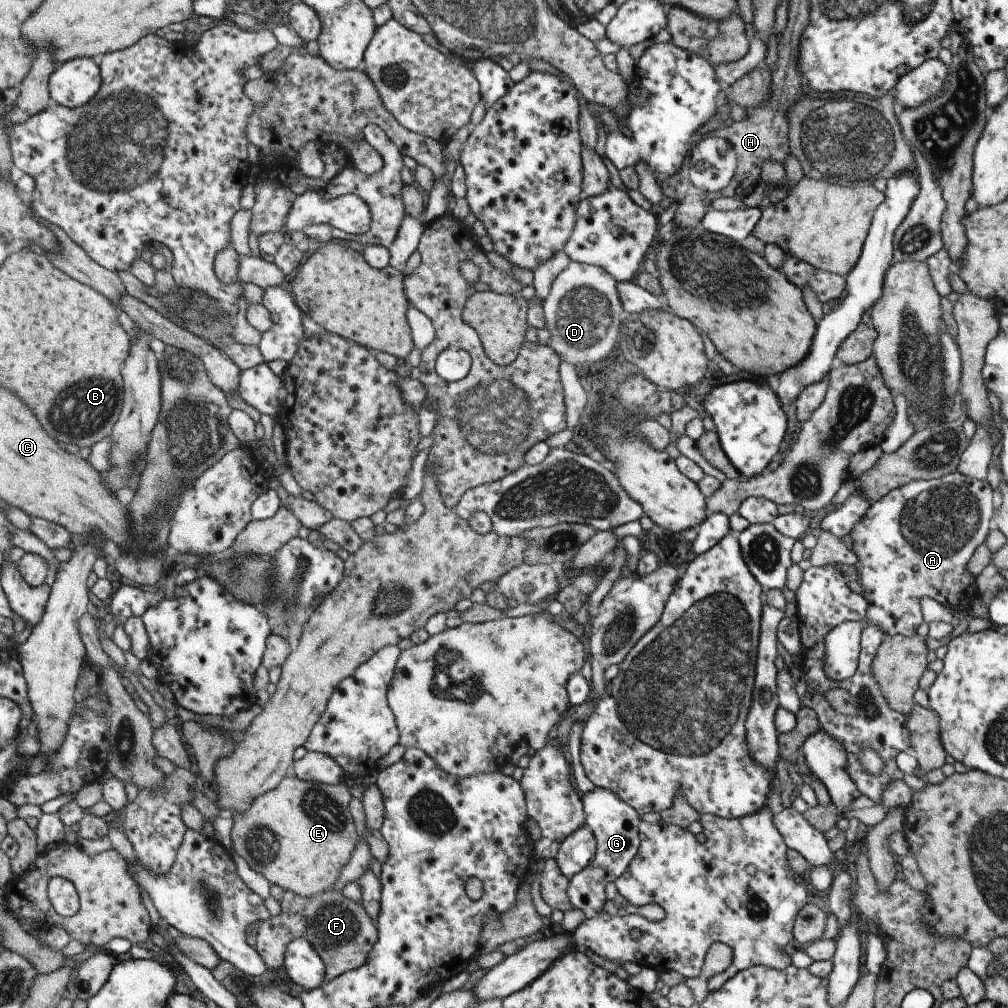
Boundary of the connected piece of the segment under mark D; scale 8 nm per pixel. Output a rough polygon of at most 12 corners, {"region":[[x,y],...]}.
{"region":[[569,261],[541,310],[574,367],[605,358],[624,318],[604,268]]}

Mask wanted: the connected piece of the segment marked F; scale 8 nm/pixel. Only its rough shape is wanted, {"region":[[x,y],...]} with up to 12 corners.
{"region":[[337,889],[286,891],[281,910],[308,920],[324,984],[363,966],[380,932]]}

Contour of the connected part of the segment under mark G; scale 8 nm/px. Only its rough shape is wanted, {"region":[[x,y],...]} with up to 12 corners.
{"region":[[614,792],[580,801],[596,851],[568,880],[588,919],[637,856],[640,816]]}

